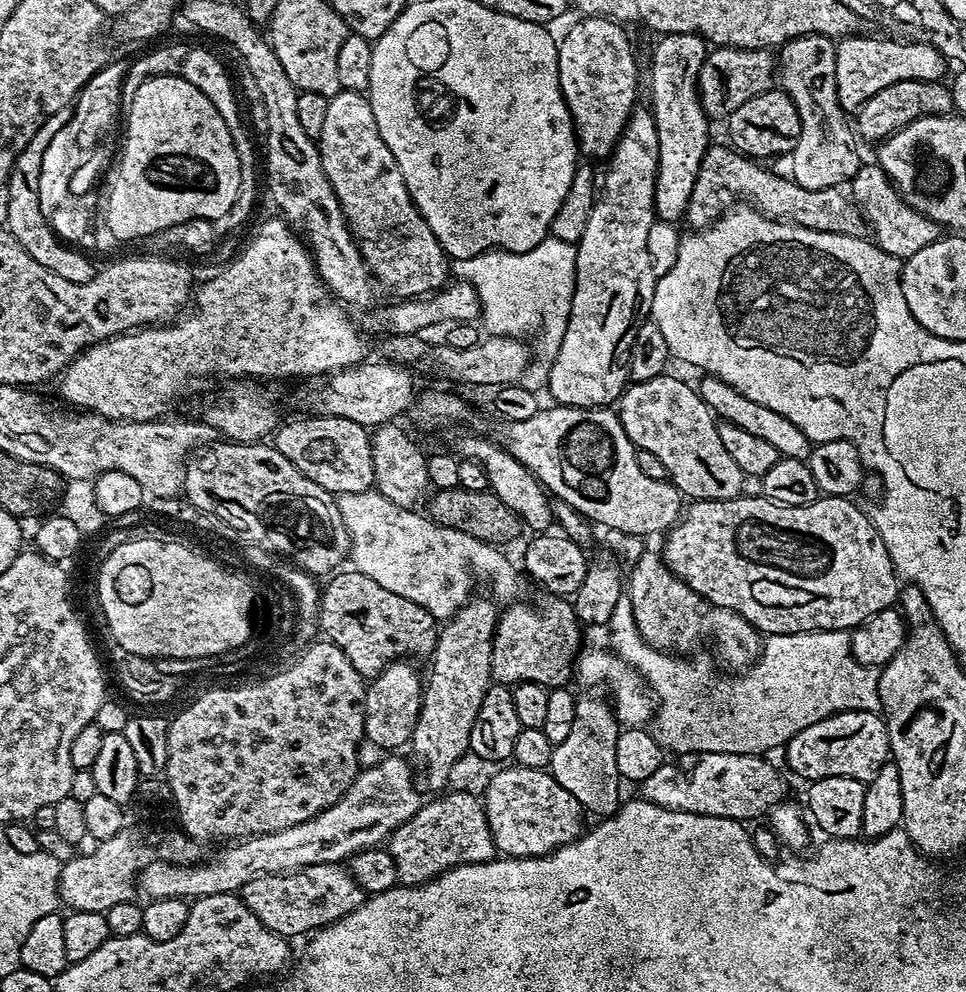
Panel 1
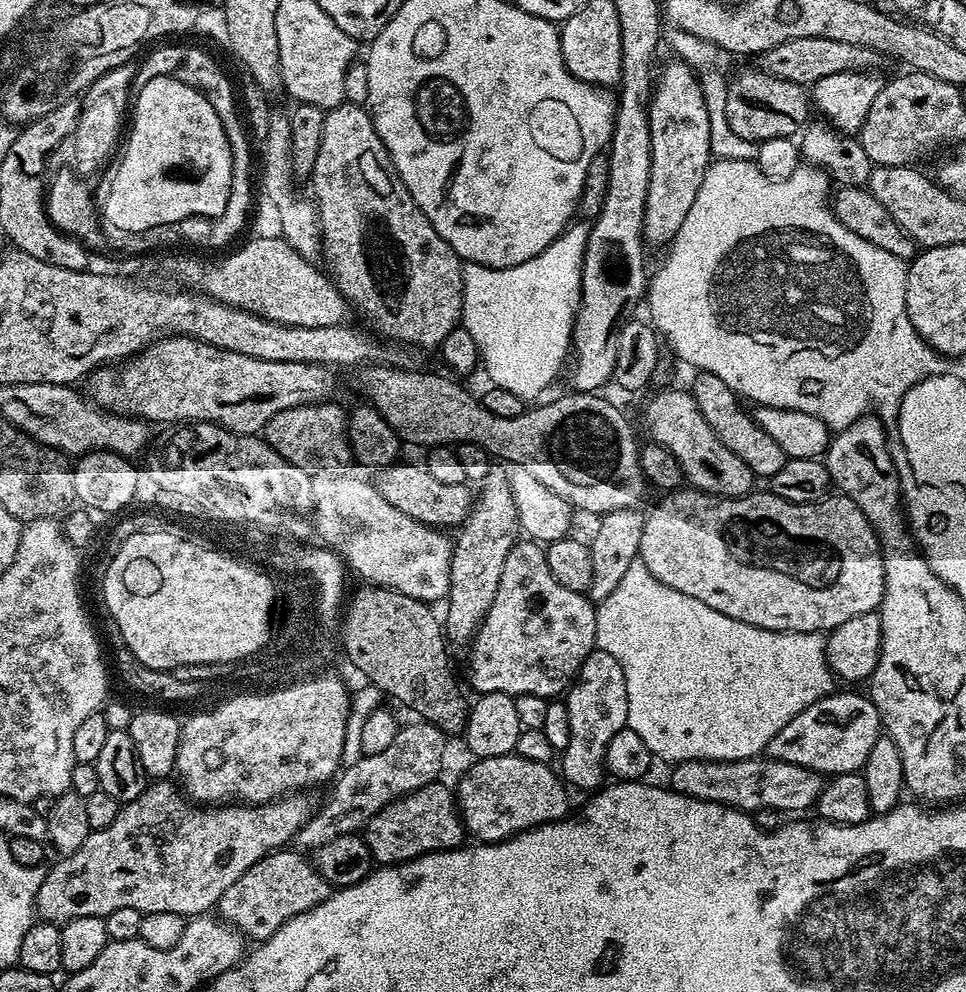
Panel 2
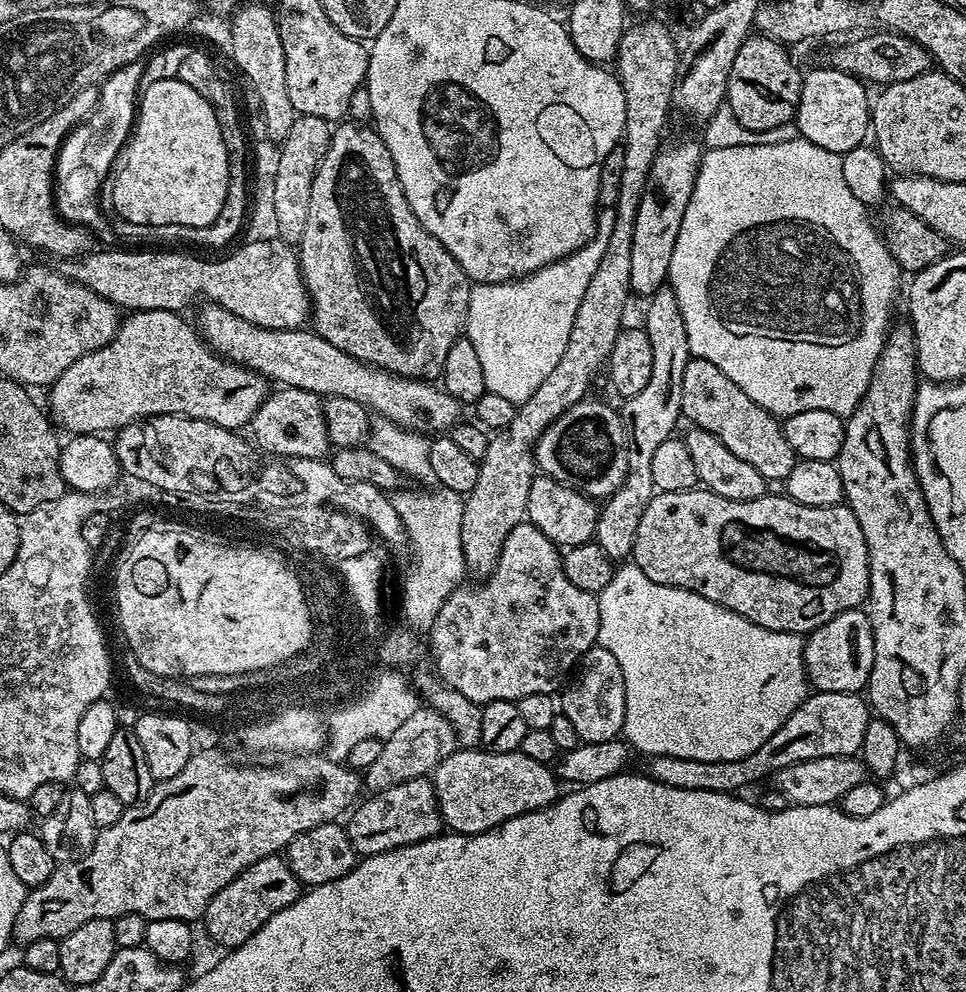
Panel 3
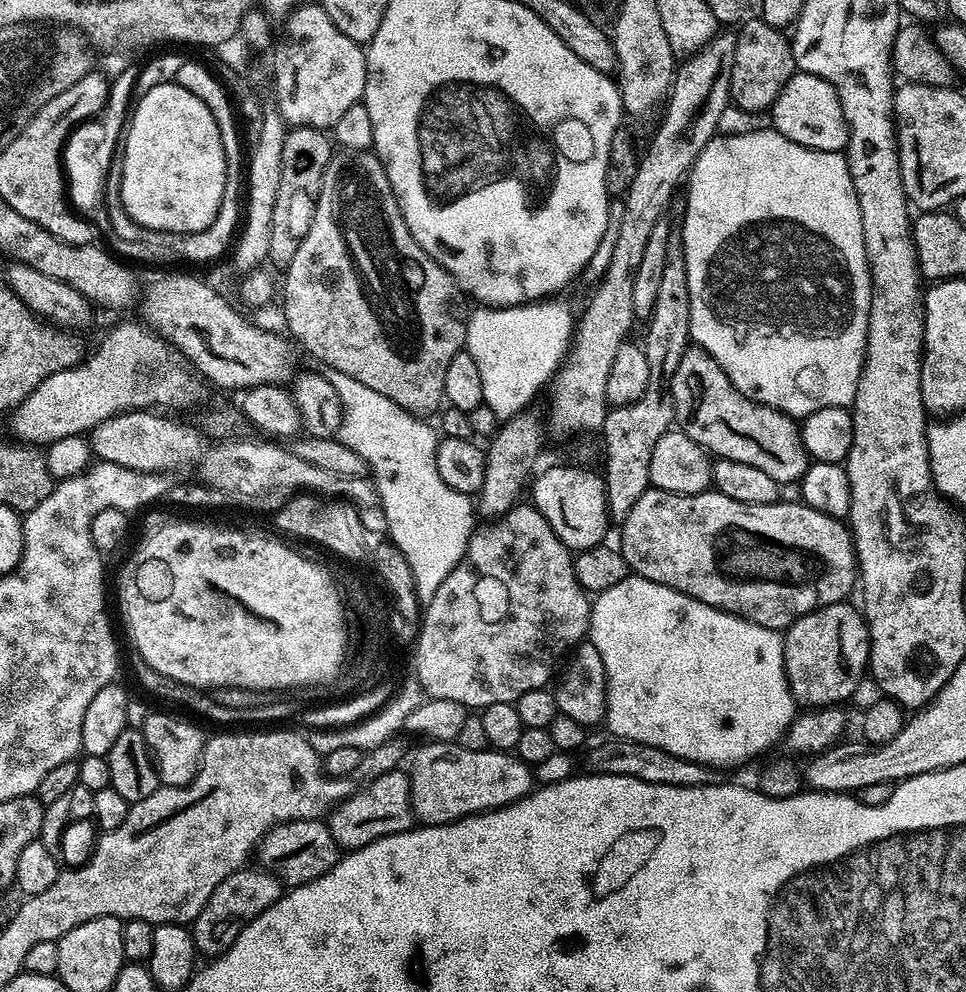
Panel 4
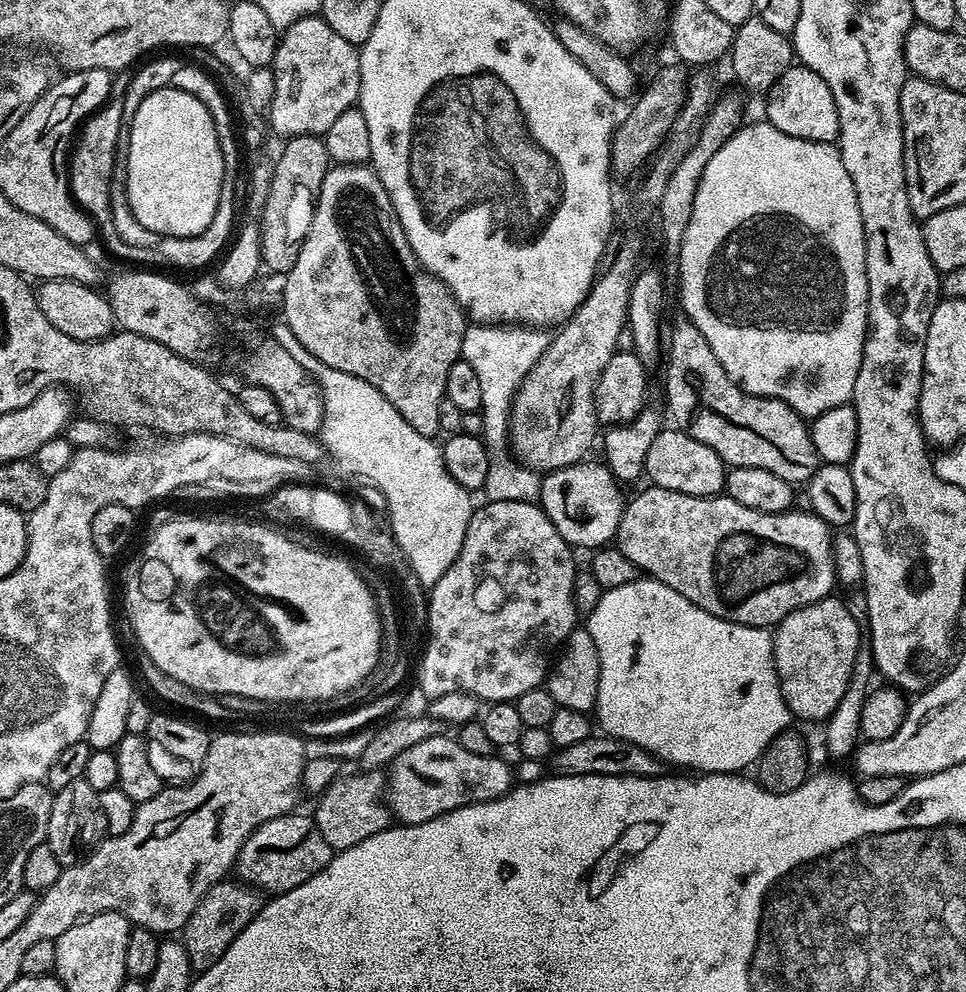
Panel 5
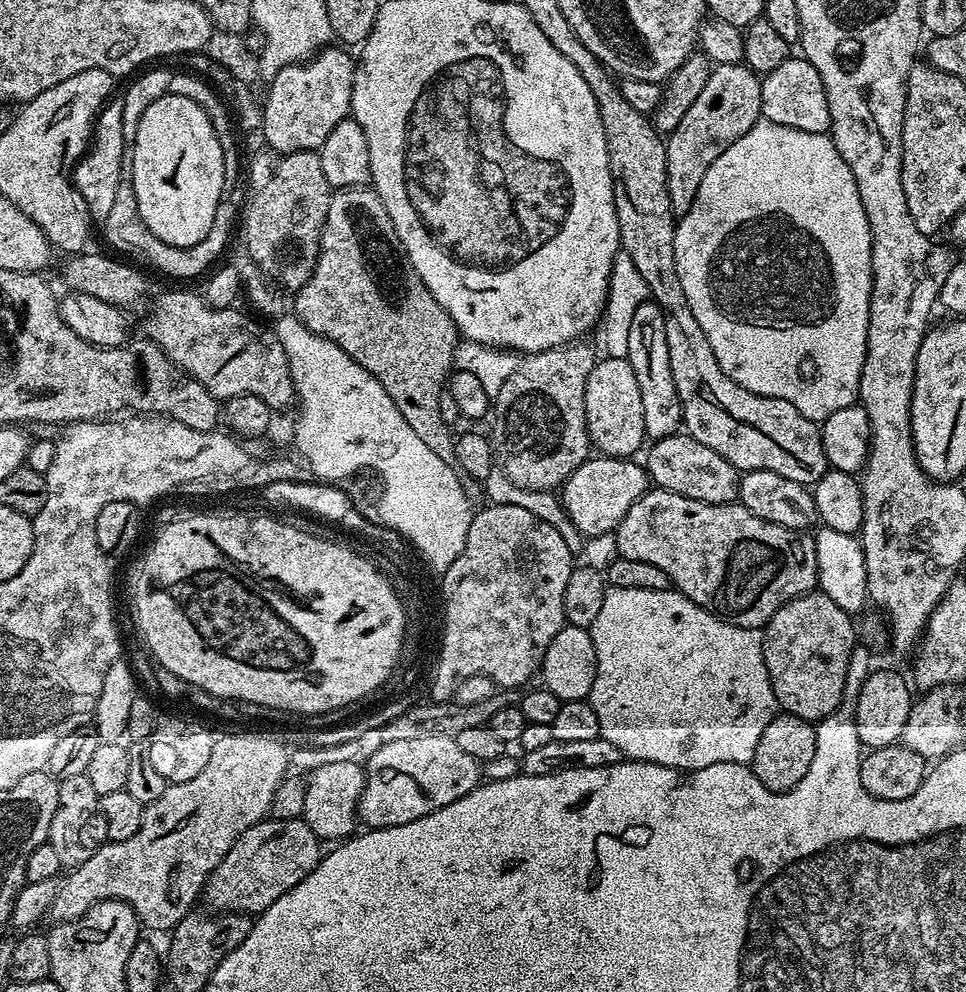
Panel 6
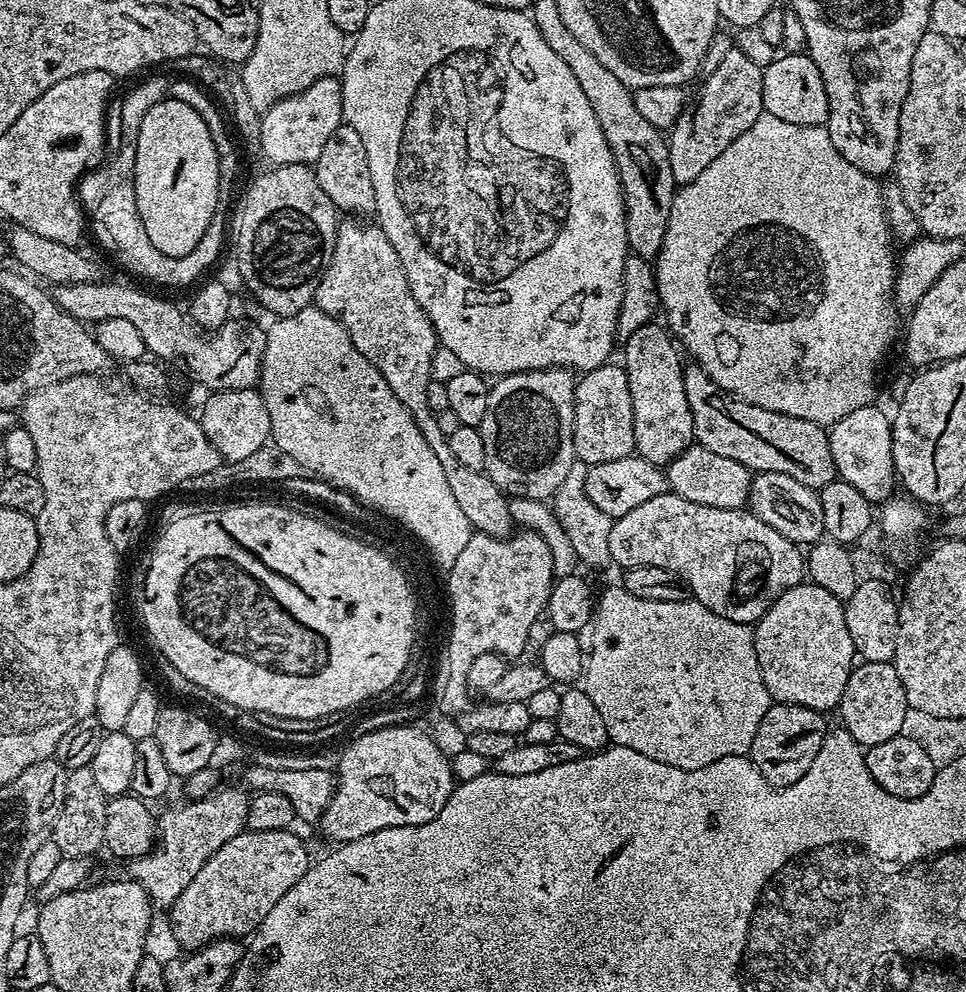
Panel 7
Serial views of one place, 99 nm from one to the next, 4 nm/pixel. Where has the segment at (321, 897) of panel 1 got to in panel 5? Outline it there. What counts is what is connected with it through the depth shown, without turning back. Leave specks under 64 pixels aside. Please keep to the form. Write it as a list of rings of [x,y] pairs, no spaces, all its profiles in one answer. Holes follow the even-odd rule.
[[[220,881],[203,896],[181,931],[184,949],[195,971],[201,972],[213,965],[262,907],[262,896],[257,889],[230,881]]]

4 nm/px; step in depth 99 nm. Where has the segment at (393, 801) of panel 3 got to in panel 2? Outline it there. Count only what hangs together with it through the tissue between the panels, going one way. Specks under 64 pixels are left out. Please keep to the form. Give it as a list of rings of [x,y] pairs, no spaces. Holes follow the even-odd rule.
[[[440,782],[422,786],[408,796],[387,804],[362,829],[366,846],[377,865],[404,864],[431,852],[446,852],[465,843],[466,829],[451,787]]]

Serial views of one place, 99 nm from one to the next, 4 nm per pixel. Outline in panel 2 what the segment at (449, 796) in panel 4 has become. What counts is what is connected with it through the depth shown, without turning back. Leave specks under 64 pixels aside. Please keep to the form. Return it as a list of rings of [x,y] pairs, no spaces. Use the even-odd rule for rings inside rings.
[[[515,754],[472,763],[476,764],[470,765],[460,785],[455,785],[454,799],[467,835],[471,839],[473,836],[473,841],[494,844],[497,840],[509,840],[519,832],[537,828],[539,824],[553,824],[569,815],[569,789],[549,765],[530,762],[530,758]]]

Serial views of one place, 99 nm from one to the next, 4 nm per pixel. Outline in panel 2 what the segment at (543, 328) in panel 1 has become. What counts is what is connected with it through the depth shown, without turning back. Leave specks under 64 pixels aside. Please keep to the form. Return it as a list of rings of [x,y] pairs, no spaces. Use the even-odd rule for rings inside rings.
[[[573,222],[565,228],[557,240],[550,242],[542,254],[530,258],[530,262],[522,262],[518,266],[509,268],[487,268],[481,264],[464,264],[464,314],[462,317],[462,327],[470,330],[470,335],[474,337],[474,342],[478,342],[478,350],[482,361],[483,371],[488,371],[488,376],[492,379],[491,383],[502,390],[510,390],[510,394],[518,394],[526,402],[532,402],[535,396],[540,396],[556,380],[556,375],[560,372],[560,367],[565,364],[570,356],[572,346],[572,327],[576,325],[576,309],[580,306],[580,283],[582,282],[584,270],[584,255],[587,252],[588,239],[592,233],[592,224],[588,222]]]

